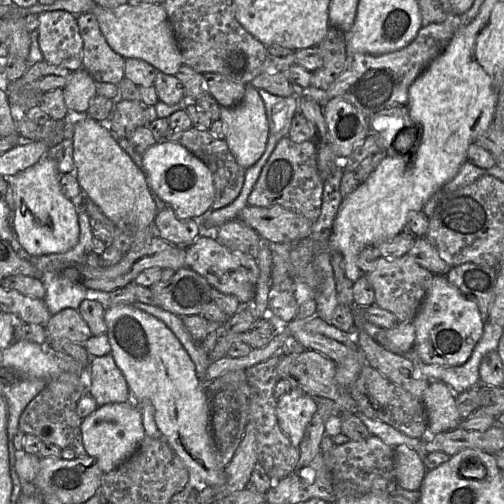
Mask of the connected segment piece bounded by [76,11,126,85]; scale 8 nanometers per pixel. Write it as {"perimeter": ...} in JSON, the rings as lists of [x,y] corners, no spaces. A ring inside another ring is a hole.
{"perimeter":[[[92,12],[76,16],[84,44],[83,68],[92,75],[96,82],[118,85],[124,77],[126,59],[107,43]]]}

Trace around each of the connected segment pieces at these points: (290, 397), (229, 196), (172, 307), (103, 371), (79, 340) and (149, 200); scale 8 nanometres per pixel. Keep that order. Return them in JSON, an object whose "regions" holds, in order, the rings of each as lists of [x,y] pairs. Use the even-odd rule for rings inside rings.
{"regions":[[[[292,388],[277,400],[279,426],[294,447],[299,447],[317,410],[317,403],[299,388]]],[[[194,126],[187,130],[170,128],[165,139],[186,147],[202,160],[211,171],[215,187],[212,210],[218,210],[231,204],[239,196],[245,181],[246,169],[237,162],[225,139],[217,139],[209,130],[200,130]]],[[[188,267],[178,269],[169,280],[161,280],[149,288],[153,293],[158,307],[178,316],[201,314],[203,307],[211,301],[212,286],[205,277]]],[[[111,353],[92,357],[88,371],[90,372],[89,393],[96,400],[98,407],[131,401],[128,384]]],[[[72,308],[63,309],[52,315],[46,331],[48,338],[68,340],[78,345],[84,345],[93,336],[88,324],[78,310]]],[[[87,116],[74,125],[73,159],[82,192],[102,210],[113,224],[127,234],[150,227],[158,212],[145,173],[120,146],[118,139],[99,121]]]]}

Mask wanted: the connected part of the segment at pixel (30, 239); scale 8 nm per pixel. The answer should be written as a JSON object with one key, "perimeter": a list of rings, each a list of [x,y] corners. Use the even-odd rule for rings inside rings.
{"perimeter":[[[42,156],[33,166],[15,175],[13,229],[22,248],[31,256],[64,253],[73,248],[80,235],[79,214],[72,200],[62,192],[56,161]]]}

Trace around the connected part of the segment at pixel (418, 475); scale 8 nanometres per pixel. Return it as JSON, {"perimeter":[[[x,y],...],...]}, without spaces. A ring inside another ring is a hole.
{"perimeter":[[[405,444],[394,447],[395,476],[399,488],[419,490],[427,469],[417,452]]]}

